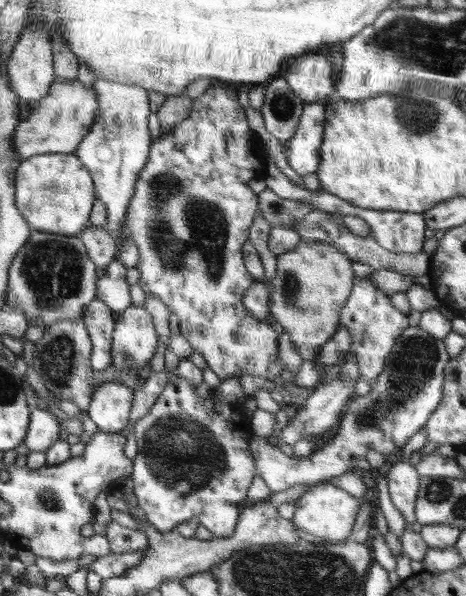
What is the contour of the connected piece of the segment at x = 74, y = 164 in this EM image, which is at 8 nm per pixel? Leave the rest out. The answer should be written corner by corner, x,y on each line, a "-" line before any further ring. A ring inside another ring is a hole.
45,153
20,163
16,177
17,207
33,231
79,235
89,222
95,193
90,170
75,153

